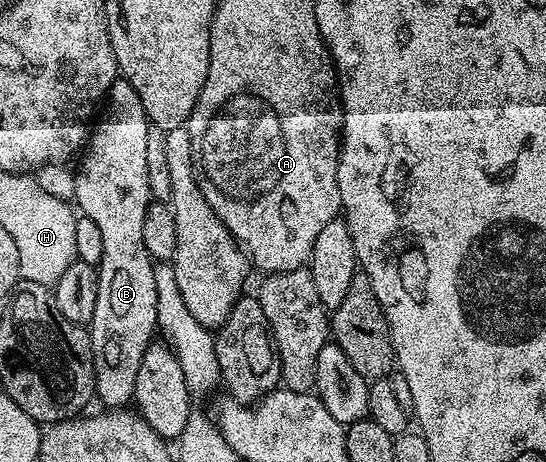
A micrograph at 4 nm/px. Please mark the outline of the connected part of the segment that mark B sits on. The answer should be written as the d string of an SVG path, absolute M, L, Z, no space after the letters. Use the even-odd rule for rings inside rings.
M121 77L115 79L114 84L110 86L101 115L93 124L88 142L81 152L82 164L76 167L73 202L81 214L96 221L104 240L104 257L97 266L96 309L88 325L94 358L96 399L97 402L102 402L103 408L122 409L133 400L136 373L140 373L140 361L144 361L144 353L155 340L158 331L156 284L153 277L155 260L151 259L148 249L144 249L144 213L148 213L148 205L152 201L148 189L146 152L148 129L152 124L144 113L144 105L140 105L136 89L132 89L130 82Z

